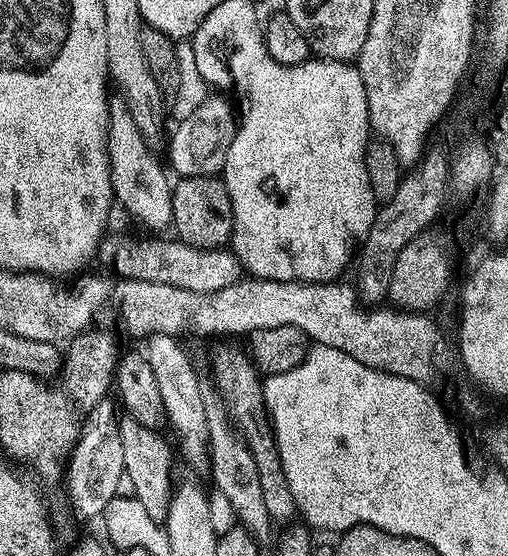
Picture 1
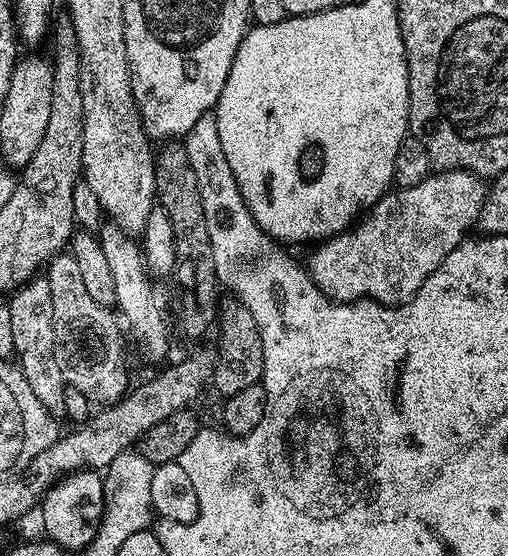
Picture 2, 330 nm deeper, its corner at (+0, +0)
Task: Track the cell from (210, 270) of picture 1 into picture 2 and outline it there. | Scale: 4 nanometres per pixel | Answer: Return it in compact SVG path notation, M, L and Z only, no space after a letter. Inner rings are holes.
M440 170L435 174L429 174L425 180L418 182L418 186L410 186L409 188L396 188L384 193L384 197L357 223L355 226L343 231L339 236L331 237L324 243L321 243L316 249L312 257L306 260L309 278L318 286L318 290L329 300L337 302L351 302L354 300L377 300L379 304L395 306L409 300L413 294L420 289L422 282L426 282L426 278L430 278L430 274L434 274L434 270L438 270L438 266L446 258L446 254L450 254L450 250L454 250L469 235L468 232L479 221L480 211L484 205L484 199L488 196L488 188L485 181L481 177L474 175L472 172L463 170Z

